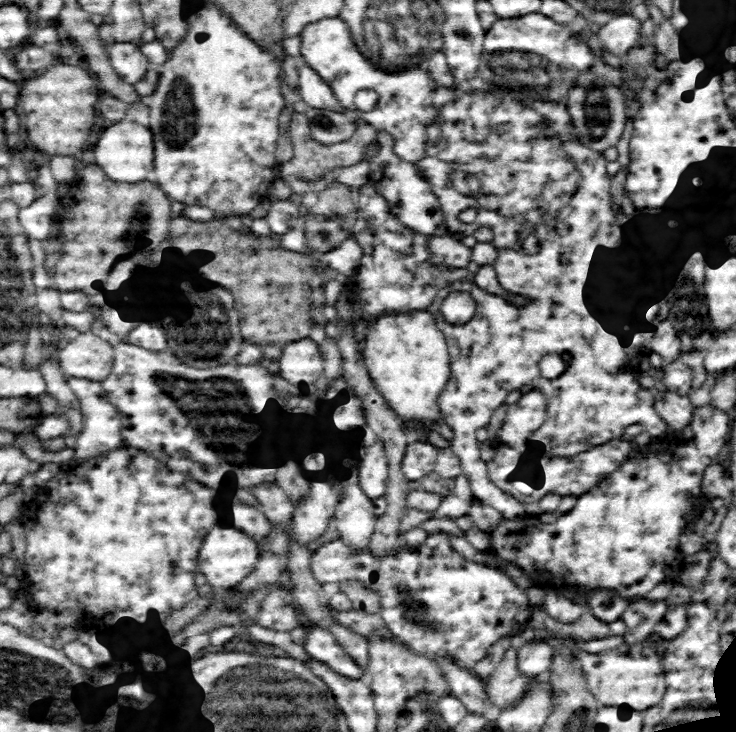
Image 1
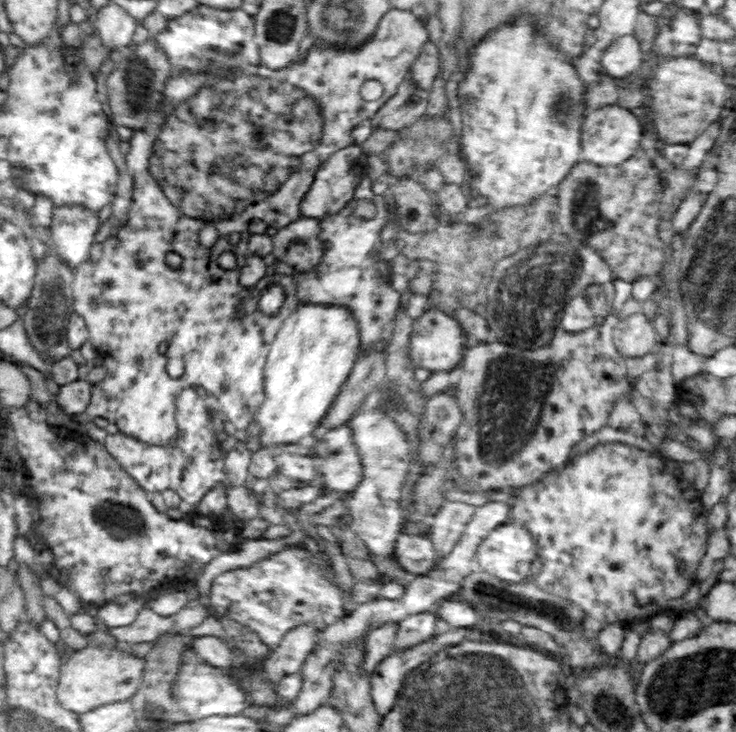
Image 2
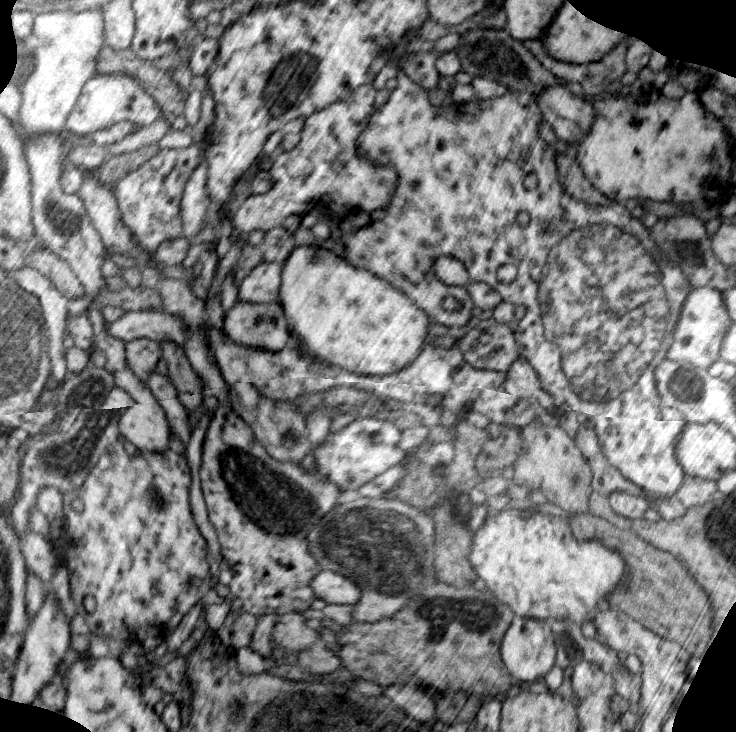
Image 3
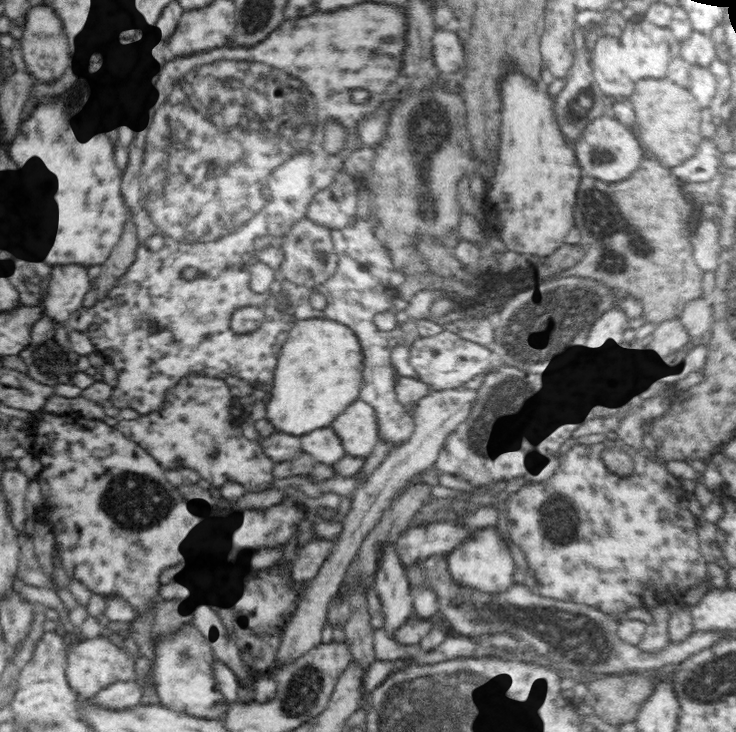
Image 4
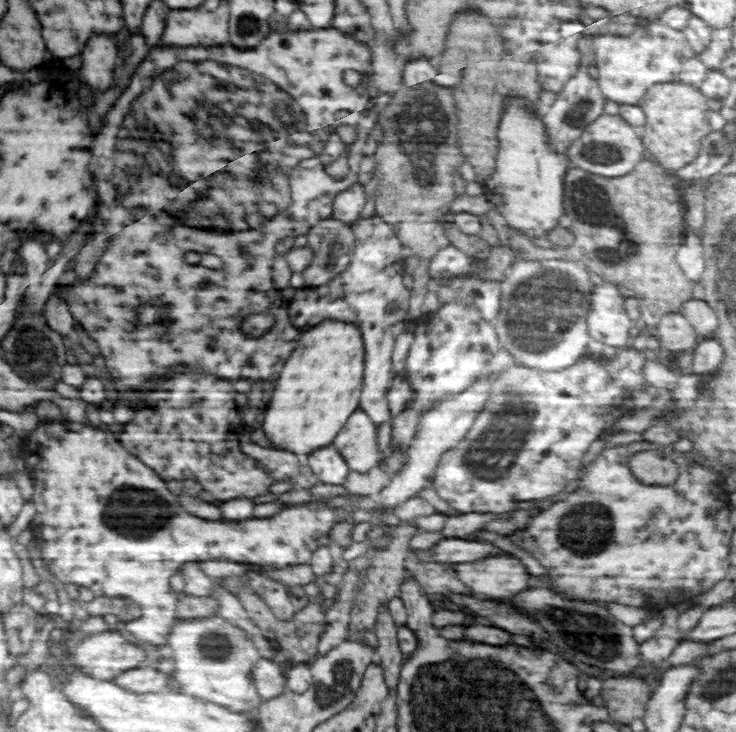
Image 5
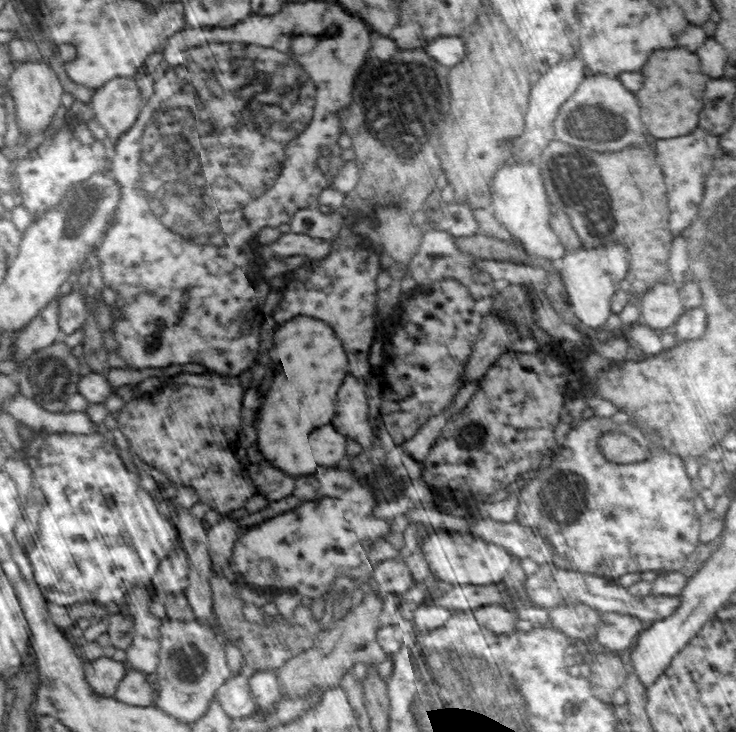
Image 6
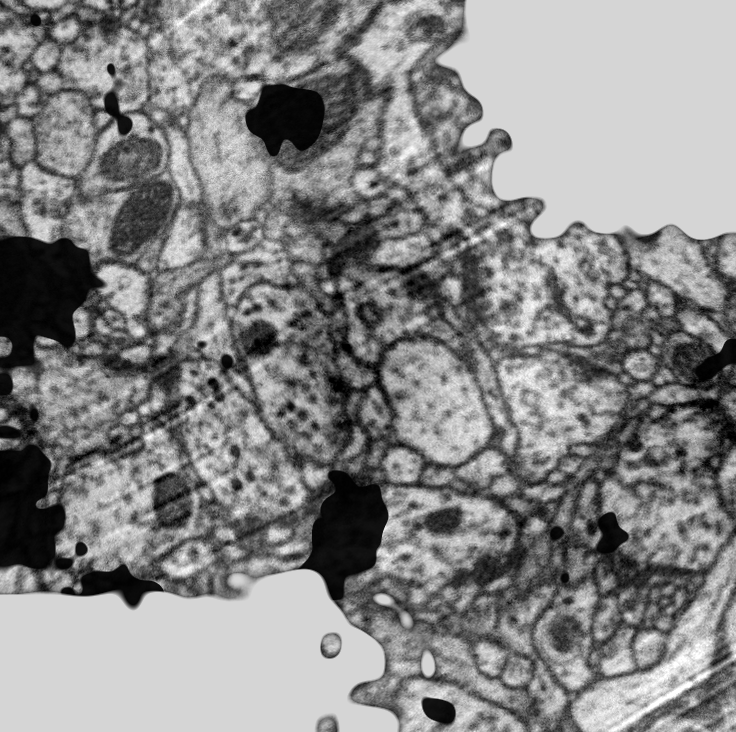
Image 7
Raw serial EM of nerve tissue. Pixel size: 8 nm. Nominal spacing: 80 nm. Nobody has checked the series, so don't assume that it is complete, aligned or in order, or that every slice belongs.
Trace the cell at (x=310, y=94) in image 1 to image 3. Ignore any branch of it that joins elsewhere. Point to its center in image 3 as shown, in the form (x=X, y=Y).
(x=630, y=507)

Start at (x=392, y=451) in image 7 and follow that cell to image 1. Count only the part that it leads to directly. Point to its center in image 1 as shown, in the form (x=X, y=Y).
(x=418, y=460)

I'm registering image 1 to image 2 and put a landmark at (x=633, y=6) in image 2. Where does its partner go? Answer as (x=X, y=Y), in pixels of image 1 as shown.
(x=114, y=12)

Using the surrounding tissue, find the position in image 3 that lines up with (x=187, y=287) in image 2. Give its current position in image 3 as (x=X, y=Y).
(x=493, y=224)

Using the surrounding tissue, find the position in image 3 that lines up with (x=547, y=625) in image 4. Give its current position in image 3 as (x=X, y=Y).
(x=82, y=444)

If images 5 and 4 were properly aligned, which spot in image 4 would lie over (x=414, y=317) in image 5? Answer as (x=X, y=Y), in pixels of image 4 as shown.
(x=408, y=333)

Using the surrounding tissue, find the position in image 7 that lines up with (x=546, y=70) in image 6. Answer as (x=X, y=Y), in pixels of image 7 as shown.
(x=173, y=110)

